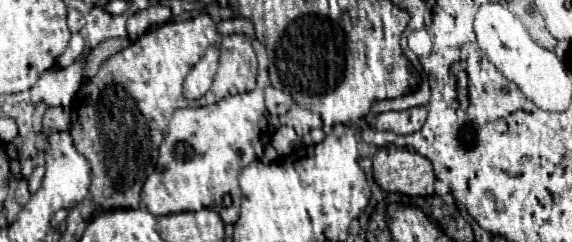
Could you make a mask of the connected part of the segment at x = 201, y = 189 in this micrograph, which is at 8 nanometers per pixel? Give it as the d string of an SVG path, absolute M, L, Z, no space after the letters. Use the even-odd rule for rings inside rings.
M229 18L217 24L221 34L245 34L251 38L253 48L259 56L259 80L255 90L229 96L219 100L213 106L205 108L181 108L173 114L169 122L169 132L159 148L159 162L157 172L147 178L143 184L141 198L147 210L153 216L167 216L175 212L189 212L201 208L213 208L221 214L225 224L235 224L239 218L239 204L241 204L241 190L237 176L241 168L249 166L253 160L260 159L264 153L264 146L260 140L267 131L275 132L267 120L265 96L263 90L269 86L269 72L267 72L267 56L263 44L255 38L253 22L247 18ZM229 194L233 198L231 206L223 206L223 196Z

